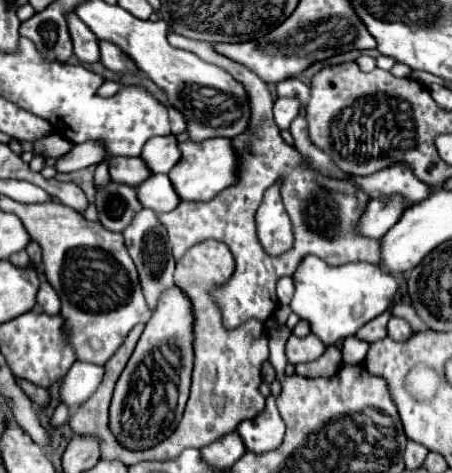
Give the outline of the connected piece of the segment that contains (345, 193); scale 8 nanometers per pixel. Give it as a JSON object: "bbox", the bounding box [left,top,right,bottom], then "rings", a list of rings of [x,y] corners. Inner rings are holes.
{"bbox":[159,33,379,329],"rings":[[[169,33],[167,39],[173,47],[187,49],[199,55],[201,59],[229,71],[245,87],[249,105],[251,105],[249,127],[237,139],[231,139],[235,155],[237,155],[237,183],[233,183],[233,187],[225,187],[225,191],[217,193],[211,201],[205,201],[205,203],[181,201],[173,211],[159,215],[161,223],[169,231],[175,261],[179,261],[189,251],[189,247],[205,239],[225,241],[225,245],[233,253],[233,259],[235,259],[233,275],[223,285],[211,291],[211,299],[221,311],[223,325],[227,329],[235,329],[249,319],[257,319],[265,323],[273,315],[273,311],[279,307],[275,283],[281,277],[291,277],[305,255],[315,255],[329,265],[345,265],[349,261],[369,261],[369,263],[379,265],[379,241],[363,239],[355,233],[355,223],[361,211],[365,209],[365,205],[369,203],[367,193],[363,193],[349,181],[329,179],[325,175],[317,175],[315,171],[309,171],[307,167],[303,167],[301,155],[297,153],[295,147],[289,147],[281,139],[281,133],[273,121],[273,111],[271,111],[273,99],[271,99],[271,93],[267,91],[267,85],[255,73],[249,73],[243,65],[215,53],[209,43],[193,41],[177,33]],[[277,177],[283,177],[281,197],[283,197],[285,211],[289,213],[293,221],[295,245],[285,255],[271,257],[263,251],[263,247],[257,241],[253,217],[261,203],[263,191]]]}

